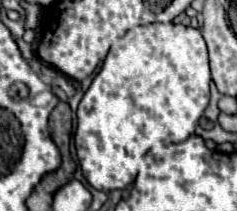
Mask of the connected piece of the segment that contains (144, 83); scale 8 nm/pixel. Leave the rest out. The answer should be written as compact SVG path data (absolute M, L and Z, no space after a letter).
M125 21L122 26L124 29L118 29L118 33L114 34L118 36L117 41L76 111L78 127L74 133L74 143L82 175L94 189L106 193L114 189L126 189L134 181L138 165L148 149L156 145L180 143L190 137L208 105L210 93L208 51L198 29L178 23L135 25L135 21L134 26L133 21Z

